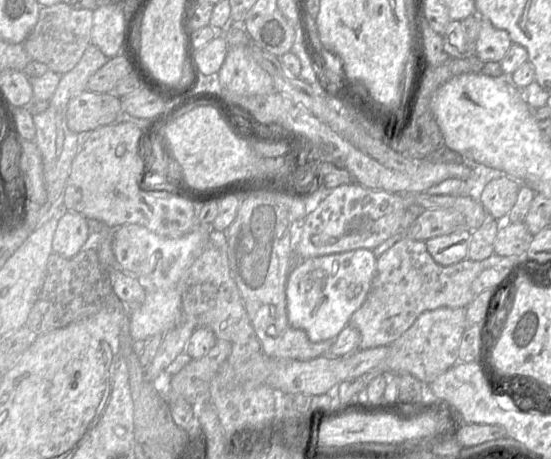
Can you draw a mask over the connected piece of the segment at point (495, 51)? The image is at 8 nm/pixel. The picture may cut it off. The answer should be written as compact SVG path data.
M480 18L478 39L475 42L476 56L483 62L500 62L512 41L508 33L495 28L487 19Z

